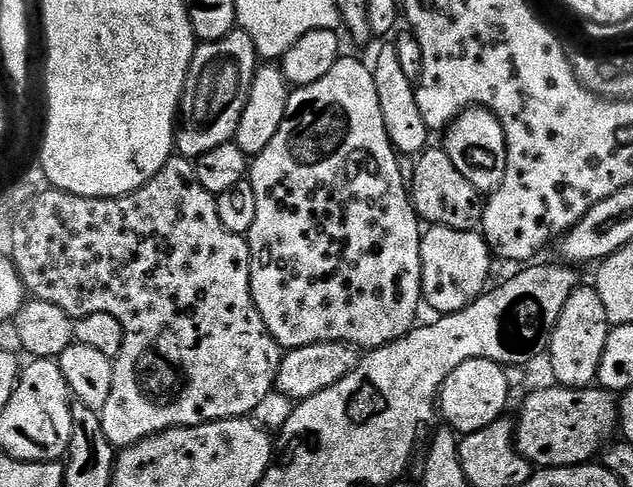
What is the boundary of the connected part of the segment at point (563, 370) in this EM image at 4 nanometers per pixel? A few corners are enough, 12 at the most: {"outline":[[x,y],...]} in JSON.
{"outline":[[596,286],[576,287],[547,352],[560,386],[597,383],[610,326]]}

